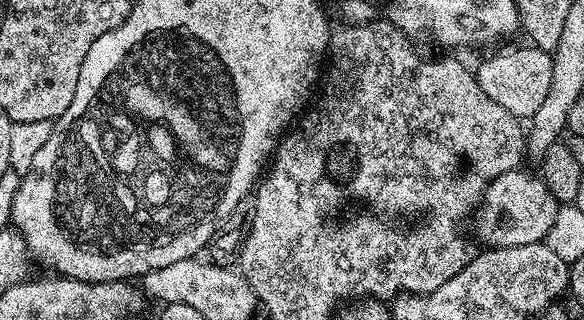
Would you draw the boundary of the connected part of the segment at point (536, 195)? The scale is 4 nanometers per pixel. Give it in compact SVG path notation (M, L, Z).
M526 169L509 171L500 177L496 177L496 181L492 181L486 186L482 192L482 198L472 215L472 223L474 219L474 231L478 234L477 242L485 245L487 248L496 247L515 247L516 245L532 245L545 240L546 235L552 229L552 221L556 221L560 204L558 198L550 190L550 186L546 184L537 174L529 175Z

